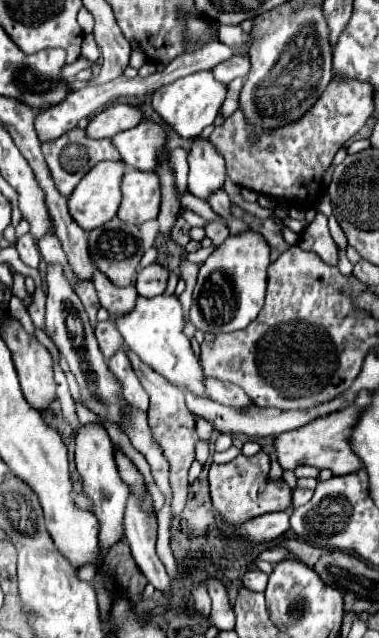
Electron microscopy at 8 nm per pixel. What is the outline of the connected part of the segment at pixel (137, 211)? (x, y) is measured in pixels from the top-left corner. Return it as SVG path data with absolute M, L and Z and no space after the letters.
M126 171L124 179L122 179L122 203L118 209L118 219L124 223L132 223L132 225L142 225L150 219L156 219L156 211L160 209L160 187L156 187L156 175L150 173L142 173L142 171Z

